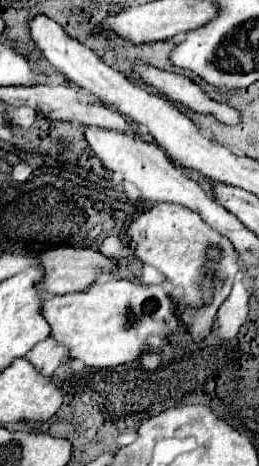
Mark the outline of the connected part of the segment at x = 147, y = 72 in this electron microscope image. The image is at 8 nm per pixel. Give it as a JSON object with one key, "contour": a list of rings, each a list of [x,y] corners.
{"contour":[[[138,65],[136,71],[142,75],[144,83],[148,83],[150,87],[156,87],[168,99],[172,99],[180,105],[186,105],[194,113],[214,115],[218,121],[222,121],[226,125],[240,123],[238,111],[234,111],[228,105],[212,101],[194,81],[190,81],[184,75],[176,75],[176,73],[168,73],[168,71],[160,71],[156,67],[144,67],[144,65]]]}

